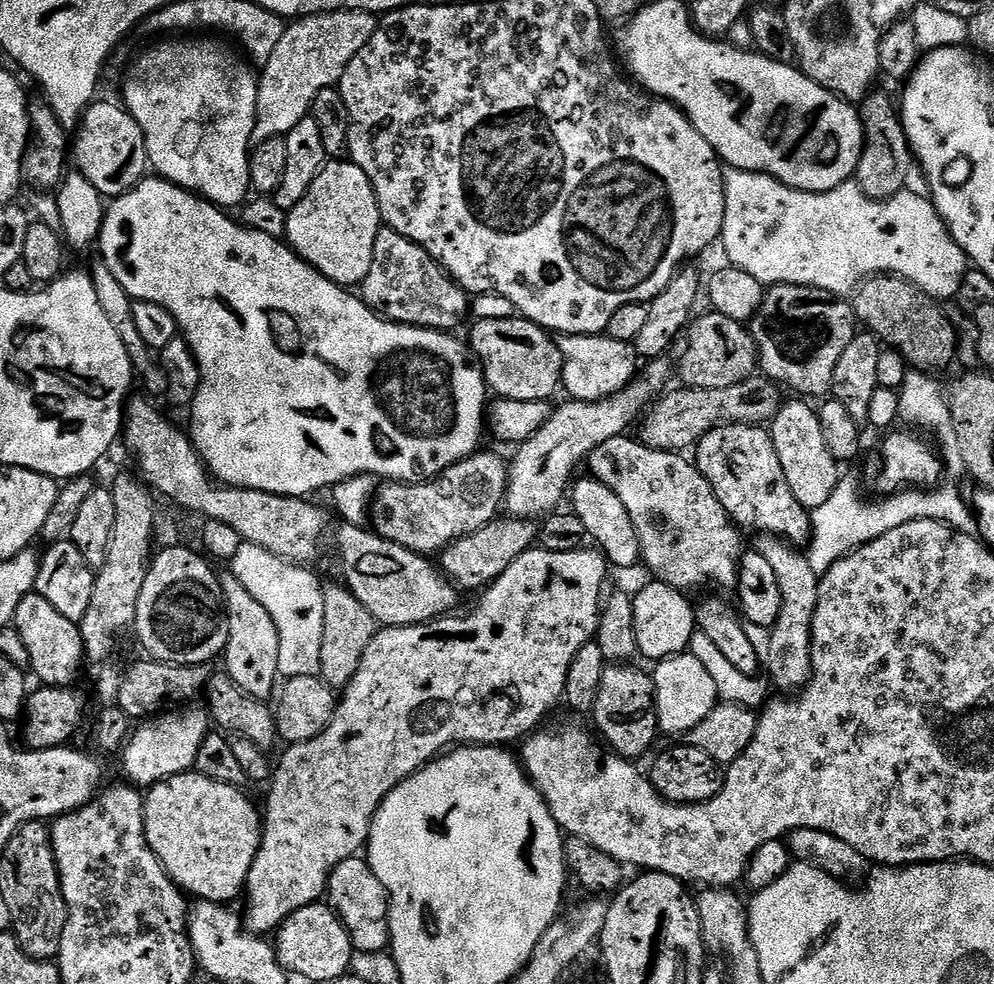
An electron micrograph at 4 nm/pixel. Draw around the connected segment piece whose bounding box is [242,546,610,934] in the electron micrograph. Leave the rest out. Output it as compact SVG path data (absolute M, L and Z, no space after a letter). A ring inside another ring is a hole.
M534 546L526 554L522 554L518 558L514 558L514 562L510 562L510 566L506 566L506 574L502 574L494 583L489 584L483 589L480 601L469 610L468 616L460 616L461 614L449 614L441 616L439 620L432 620L428 624L415 624L414 626L406 626L405 628L386 628L381 627L376 633L376 637L370 642L370 646L366 646L366 652L362 654L362 662L358 662L358 672L354 674L354 678L350 681L347 688L343 689L342 695L339 697L336 709L332 715L332 721L326 726L326 730L322 730L322 734L318 734L318 738L312 738L310 742L302 742L301 744L289 744L283 750L280 761L277 759L274 764L274 771L270 781L268 792L268 809L265 807L262 812L262 835L260 838L260 849L254 858L254 862L250 866L250 874L248 875L248 883L246 885L246 897L248 896L248 909L242 912L242 923L249 932L253 934L272 934L280 927L281 922L290 914L294 914L294 910L302 910L302 906L307 904L315 904L325 895L328 887L328 879L334 870L334 866L338 866L338 862L346 862L346 858L357 855L368 843L368 832L372 829L372 819L374 814L380 808L380 803L390 794L390 790L394 790L406 778L410 778L419 768L424 768L429 762L435 760L437 756L447 753L453 746L512 746L512 743L523 741L529 734L535 733L541 727L540 724L552 712L552 707L558 705L564 699L564 687L566 686L566 674L570 670L570 662L574 662L574 654L578 654L578 650L582 650L582 646L593 643L596 631L598 630L598 622L600 621L600 610L602 607L602 595L600 591L604 588L604 579L608 576L610 565L604 559L604 553L595 547L589 546L583 552L551 552L545 548Z

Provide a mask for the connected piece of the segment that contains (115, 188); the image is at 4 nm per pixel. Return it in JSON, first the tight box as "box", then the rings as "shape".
{"box":[70,98,150,198],"shape":[[[103,98],[89,104],[75,129],[76,141],[73,139],[70,144],[71,159],[73,161],[76,159],[75,171],[81,172],[86,178],[86,182],[90,182],[90,186],[94,186],[94,190],[98,190],[105,198],[126,195],[132,188],[138,187],[141,180],[145,179],[150,172],[142,126],[138,126],[138,122],[134,122],[134,118],[128,113],[127,108],[119,103],[116,104],[111,104],[110,101],[103,100]]]}

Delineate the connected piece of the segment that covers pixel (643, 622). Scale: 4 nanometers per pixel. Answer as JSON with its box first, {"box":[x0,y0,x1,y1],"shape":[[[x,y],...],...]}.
{"box":[631,582,697,662],"shape":[[[651,582],[641,590],[637,596],[631,597],[634,606],[634,634],[638,640],[638,653],[641,657],[659,662],[668,660],[672,656],[679,656],[689,651],[692,637],[697,635],[696,611],[693,601],[688,601],[689,597],[685,593],[678,591],[677,588],[671,588],[669,584]]]}

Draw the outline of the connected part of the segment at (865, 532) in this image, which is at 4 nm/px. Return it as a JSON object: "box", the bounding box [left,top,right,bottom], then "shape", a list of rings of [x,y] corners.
{"box":[806,474,977,566],"shape":[[[848,474],[841,475],[834,494],[830,494],[830,498],[822,502],[822,506],[811,509],[812,538],[806,545],[808,561],[813,566],[833,564],[846,558],[857,548],[874,542],[874,538],[882,538],[882,534],[890,534],[890,530],[898,530],[898,526],[906,526],[906,522],[936,520],[968,536],[977,535],[973,509],[969,501],[968,504],[964,501],[964,496],[956,484],[944,482],[931,490],[901,490],[876,499],[880,500],[864,500],[863,494],[860,493],[859,482]]]}

